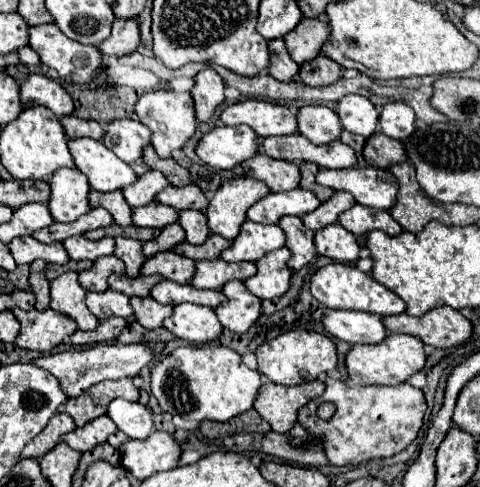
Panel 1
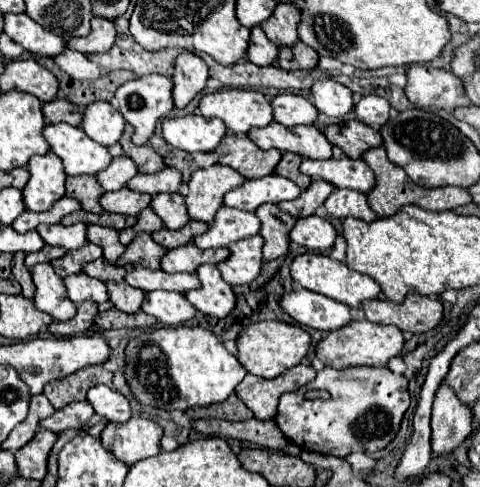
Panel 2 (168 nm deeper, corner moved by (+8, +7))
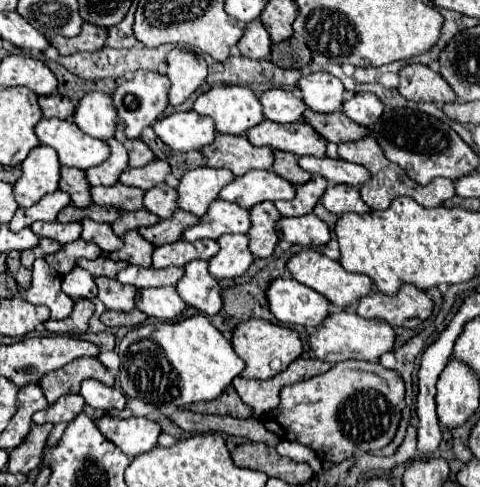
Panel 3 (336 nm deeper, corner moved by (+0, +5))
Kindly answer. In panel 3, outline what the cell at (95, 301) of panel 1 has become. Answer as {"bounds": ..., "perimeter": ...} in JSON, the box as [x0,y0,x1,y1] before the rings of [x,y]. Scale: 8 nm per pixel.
{"bounds":[62,267,96,301],"perimeter":[[[74,267],[70,273],[66,273],[62,277],[62,291],[72,297],[74,301],[76,299],[94,299],[96,297],[96,283],[94,283],[94,277],[88,275],[88,271],[84,271],[82,267]]]}

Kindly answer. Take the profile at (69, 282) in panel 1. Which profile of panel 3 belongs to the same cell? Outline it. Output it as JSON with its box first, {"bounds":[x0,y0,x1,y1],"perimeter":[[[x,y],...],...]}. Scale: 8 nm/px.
{"bounds":[20,259,72,319],"perimeter":[[[36,259],[32,265],[32,283],[20,291],[22,299],[32,305],[46,305],[52,319],[64,319],[72,309],[72,299],[60,291],[60,273],[48,267],[44,259]]]}

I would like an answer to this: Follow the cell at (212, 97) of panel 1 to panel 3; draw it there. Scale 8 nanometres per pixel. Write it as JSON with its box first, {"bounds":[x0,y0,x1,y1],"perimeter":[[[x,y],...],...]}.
{"bounds":[166,47,208,105],"perimeter":[[[174,47],[168,53],[166,63],[168,63],[166,77],[170,79],[168,103],[180,105],[206,81],[208,65],[200,55],[194,55],[192,51],[184,51],[180,47]]]}

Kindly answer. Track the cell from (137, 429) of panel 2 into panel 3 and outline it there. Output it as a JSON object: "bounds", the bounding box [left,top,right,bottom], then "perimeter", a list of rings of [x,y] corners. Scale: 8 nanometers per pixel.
{"bounds":[96,415,160,457],"perimeter":[[[104,415],[96,419],[96,425],[104,433],[104,437],[110,439],[116,447],[120,447],[128,457],[136,457],[156,447],[160,435],[158,423],[146,417],[118,419],[118,417]]]}

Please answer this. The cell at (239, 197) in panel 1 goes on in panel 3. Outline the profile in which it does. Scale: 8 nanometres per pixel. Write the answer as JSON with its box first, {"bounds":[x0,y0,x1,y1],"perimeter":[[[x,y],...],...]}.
{"bounds":[178,167,234,215],"perimeter":[[[198,167],[186,171],[178,181],[178,207],[194,213],[204,215],[208,203],[218,197],[220,187],[228,185],[234,179],[232,171],[228,169],[214,169],[214,167]]]}

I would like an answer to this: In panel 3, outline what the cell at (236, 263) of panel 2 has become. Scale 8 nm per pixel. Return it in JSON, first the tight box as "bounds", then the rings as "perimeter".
{"bounds":[208,235,254,279],"perimeter":[[[222,235],[218,239],[220,251],[208,261],[208,271],[216,279],[232,279],[246,273],[254,261],[248,251],[248,235]]]}

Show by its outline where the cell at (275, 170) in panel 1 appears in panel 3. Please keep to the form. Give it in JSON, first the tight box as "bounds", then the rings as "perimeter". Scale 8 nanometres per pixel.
{"bounds":[200,135,272,175],"perimeter":[[[216,135],[212,145],[200,149],[208,167],[226,167],[234,175],[250,169],[270,169],[272,149],[254,147],[244,135]]]}

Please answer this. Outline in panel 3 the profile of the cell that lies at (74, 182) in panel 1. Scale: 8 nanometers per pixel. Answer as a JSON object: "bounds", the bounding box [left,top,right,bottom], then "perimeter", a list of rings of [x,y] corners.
{"bounds":[12,145,60,207],"perimeter":[[[38,145],[20,165],[20,179],[12,185],[14,199],[20,207],[32,207],[40,195],[58,189],[60,163],[56,151],[48,145]]]}

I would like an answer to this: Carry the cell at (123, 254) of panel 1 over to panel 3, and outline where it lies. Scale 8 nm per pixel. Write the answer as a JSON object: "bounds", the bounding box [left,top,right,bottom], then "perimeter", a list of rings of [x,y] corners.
{"bounds":[82,219,122,253],"perimeter":[[[92,219],[82,221],[82,239],[94,241],[104,253],[110,253],[122,247],[122,239],[112,231],[108,223],[96,223]]]}

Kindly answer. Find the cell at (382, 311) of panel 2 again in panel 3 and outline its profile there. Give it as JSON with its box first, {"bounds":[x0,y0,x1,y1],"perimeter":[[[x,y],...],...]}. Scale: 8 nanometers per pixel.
{"bounds":[356,285,432,329],"perimeter":[[[404,285],[396,295],[370,291],[358,301],[356,313],[364,319],[384,319],[392,327],[414,329],[430,317],[432,307],[432,299],[424,291]]]}

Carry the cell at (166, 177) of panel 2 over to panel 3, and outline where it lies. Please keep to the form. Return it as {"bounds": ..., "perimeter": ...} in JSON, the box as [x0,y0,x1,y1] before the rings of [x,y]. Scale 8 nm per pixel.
{"bounds":[120,159,170,191],"perimeter":[[[154,159],[144,167],[128,167],[128,171],[122,171],[120,183],[134,185],[146,191],[148,187],[156,187],[156,183],[162,183],[168,173],[170,173],[170,165],[162,159]]]}

